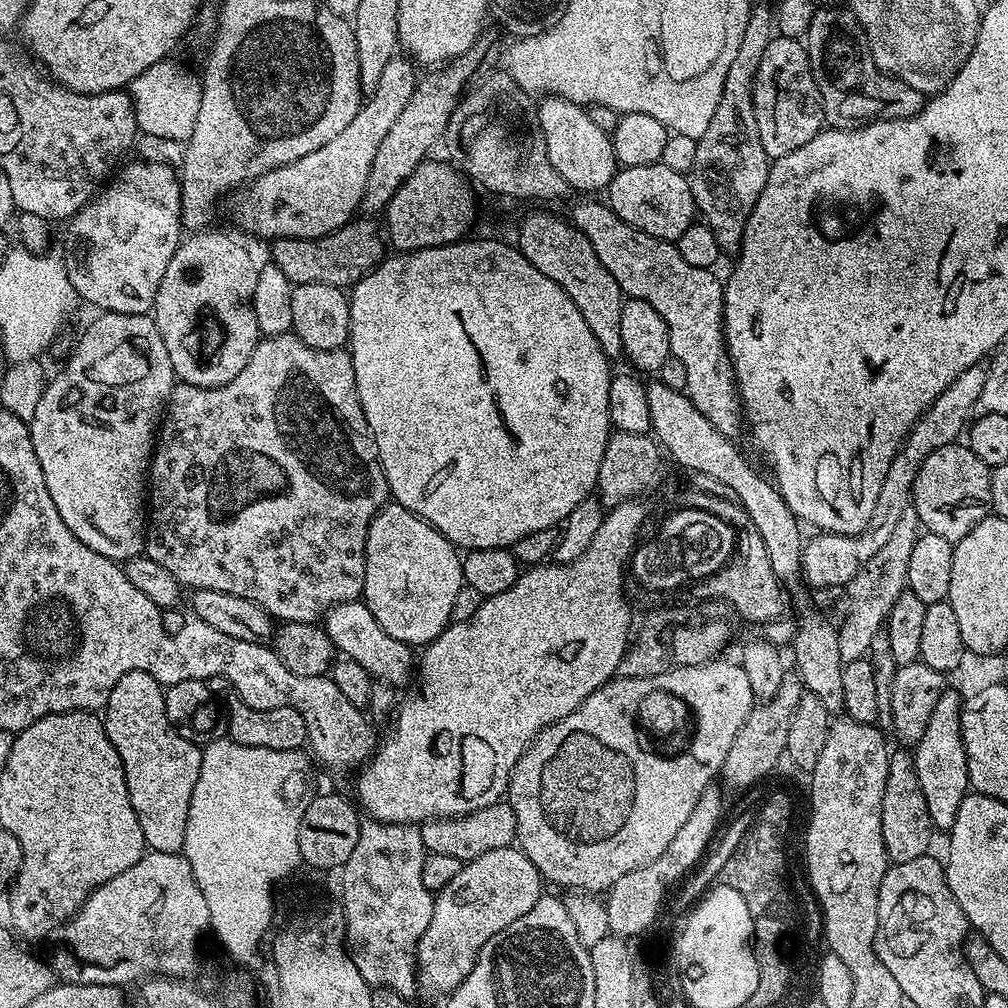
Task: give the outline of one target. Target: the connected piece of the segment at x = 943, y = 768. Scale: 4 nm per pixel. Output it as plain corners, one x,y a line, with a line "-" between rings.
945,690
934,702
930,722
922,738
914,746
914,763
918,774
918,786
922,786
922,798
926,798
926,810
930,810
933,829
951,833
954,818
958,818
958,806
962,806
965,796
969,795
968,771
966,770
966,746
962,742
960,729
960,705
962,696
952,690

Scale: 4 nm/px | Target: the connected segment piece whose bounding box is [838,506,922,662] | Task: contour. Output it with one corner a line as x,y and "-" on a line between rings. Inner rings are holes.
910,506
902,514
902,519
896,523
886,546
858,570
858,574
846,586
848,592
848,613
844,621
838,624
838,650
844,661
863,660
868,655
868,647
877,633
887,621
894,602
908,587
908,571
910,570
910,554
914,550
914,542
920,537
922,527
918,514

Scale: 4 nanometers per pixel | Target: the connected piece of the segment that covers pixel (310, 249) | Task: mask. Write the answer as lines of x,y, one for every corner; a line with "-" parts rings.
356,218
344,224
335,232
326,233
322,237
312,239
300,239
298,237
286,237
277,239
271,246
271,263
286,274
291,284
325,284
344,290
357,284
364,276
367,276
381,260
385,259
386,240
376,229
377,221
372,218

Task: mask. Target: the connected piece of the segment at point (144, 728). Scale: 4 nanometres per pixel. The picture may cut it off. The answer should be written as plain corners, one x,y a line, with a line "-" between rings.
131,672
118,678
118,686
110,690
108,703
102,709
104,729
122,758
126,774
126,786
138,826
142,826
145,845
153,852
162,854
183,853
186,842
186,818
190,814
190,798
202,770
202,748
197,741
188,739
187,735
170,722
166,714
164,688
148,672

